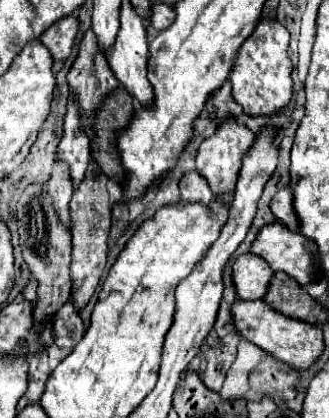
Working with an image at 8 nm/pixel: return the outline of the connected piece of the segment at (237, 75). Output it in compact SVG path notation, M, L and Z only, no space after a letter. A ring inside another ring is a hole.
M262 19L254 33L242 43L230 73L232 97L244 107L246 115L272 115L292 99L292 63L288 57L288 29L278 21Z

